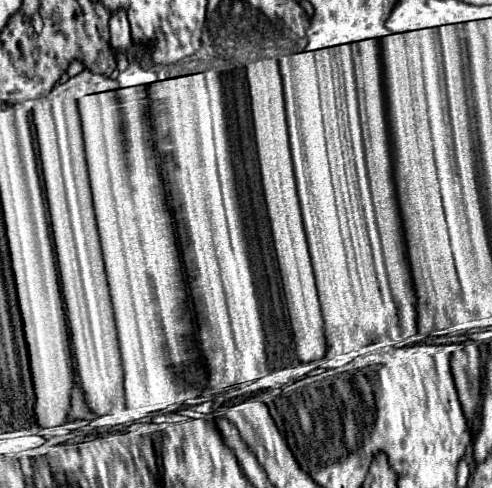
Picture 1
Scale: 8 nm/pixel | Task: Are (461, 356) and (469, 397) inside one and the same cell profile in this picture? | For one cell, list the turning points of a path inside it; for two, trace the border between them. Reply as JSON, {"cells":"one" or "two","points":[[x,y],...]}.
{"cells":"one","points":[[464,391]]}

